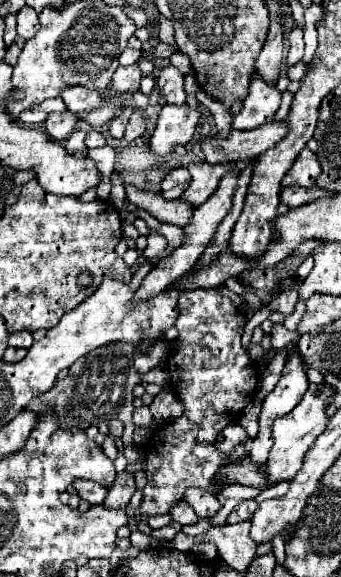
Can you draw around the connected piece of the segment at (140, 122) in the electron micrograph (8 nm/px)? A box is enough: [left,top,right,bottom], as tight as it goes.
[124,111,146,141]

